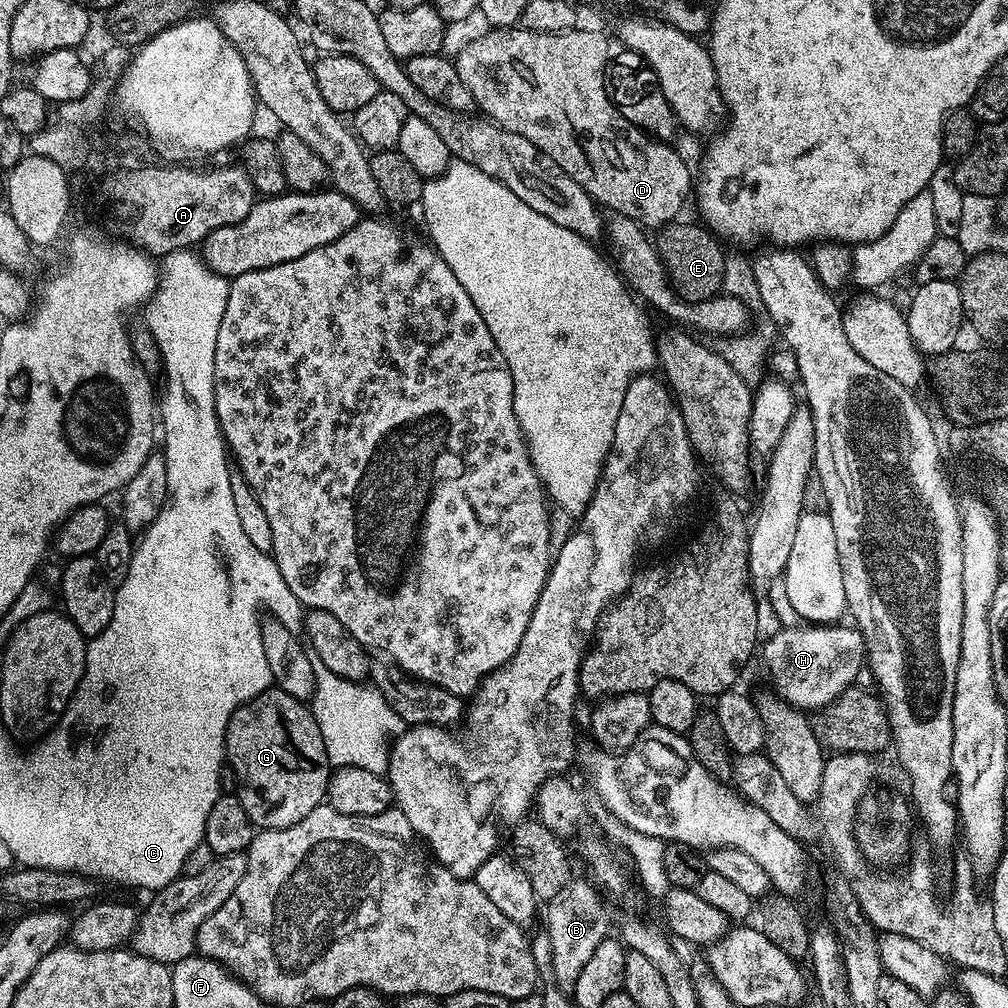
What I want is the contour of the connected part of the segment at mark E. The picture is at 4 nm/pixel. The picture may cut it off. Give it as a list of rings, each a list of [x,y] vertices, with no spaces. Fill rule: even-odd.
[[[673,223],[659,233],[659,236],[661,235],[660,244],[658,240],[660,260],[668,269],[672,286],[678,295],[688,303],[699,306],[704,300],[711,300],[713,296],[717,296],[723,291],[725,249],[717,237],[699,223],[697,223],[698,225],[680,223]]]

